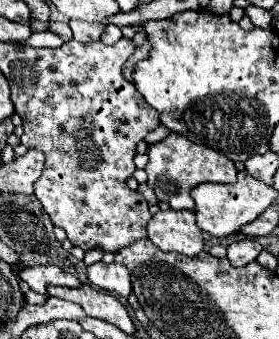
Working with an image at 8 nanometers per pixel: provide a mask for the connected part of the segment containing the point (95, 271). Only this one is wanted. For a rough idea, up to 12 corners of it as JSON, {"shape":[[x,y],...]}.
{"shape":[[123,264],[87,266],[91,284],[129,296],[131,280]]}

